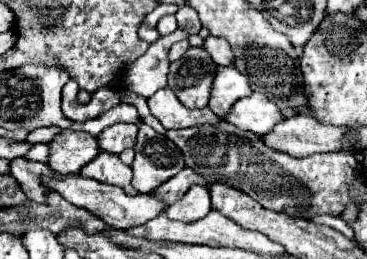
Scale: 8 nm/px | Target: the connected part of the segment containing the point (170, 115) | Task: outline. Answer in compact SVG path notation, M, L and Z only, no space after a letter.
M170 87L158 89L150 99L148 107L152 115L166 127L166 129L182 129L194 127L200 123L218 123L220 119L206 107L206 109L186 109L178 97L172 93Z

